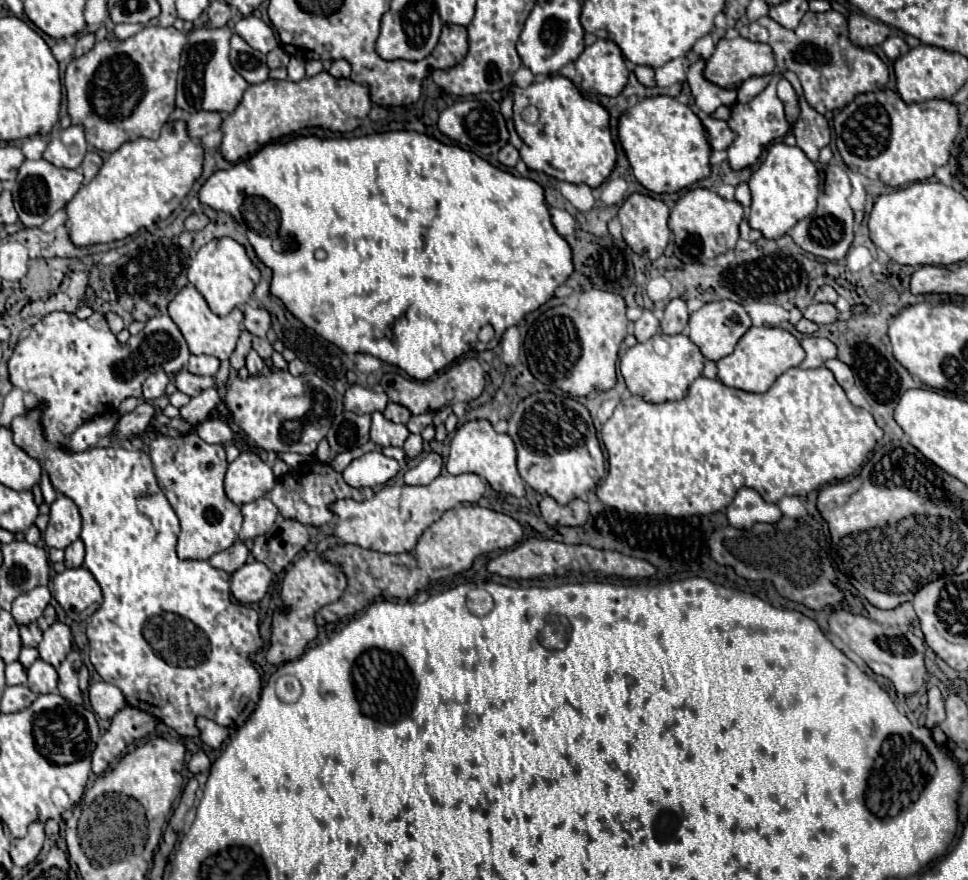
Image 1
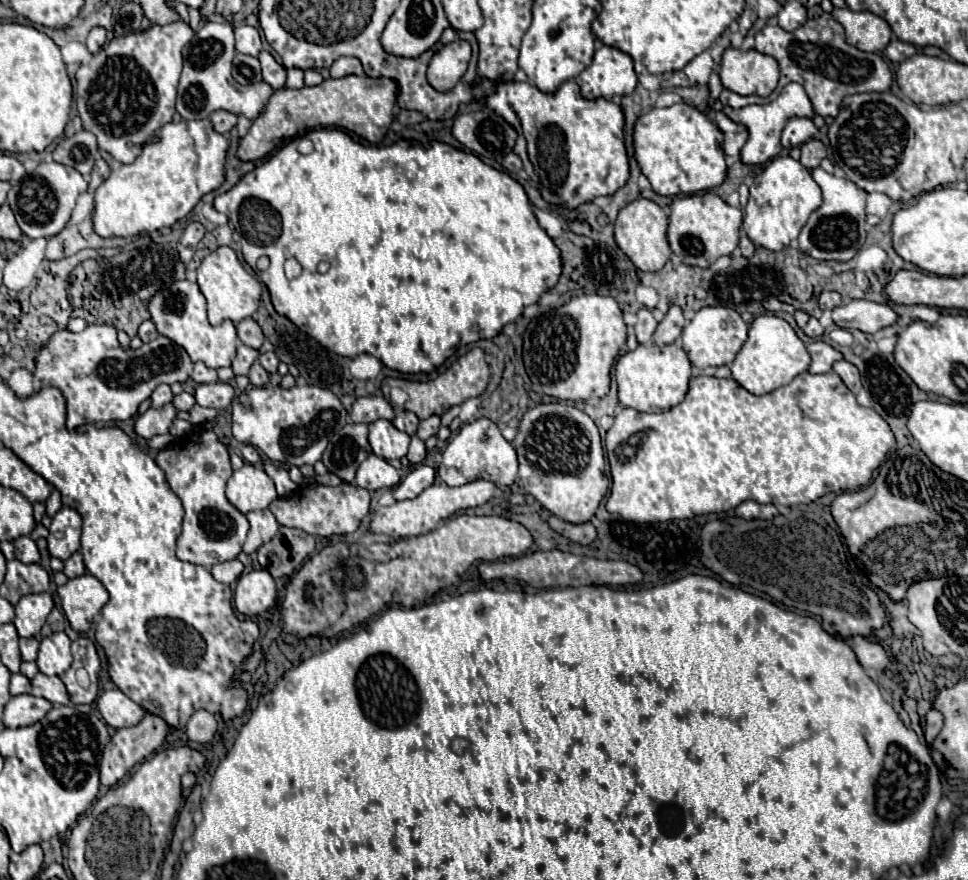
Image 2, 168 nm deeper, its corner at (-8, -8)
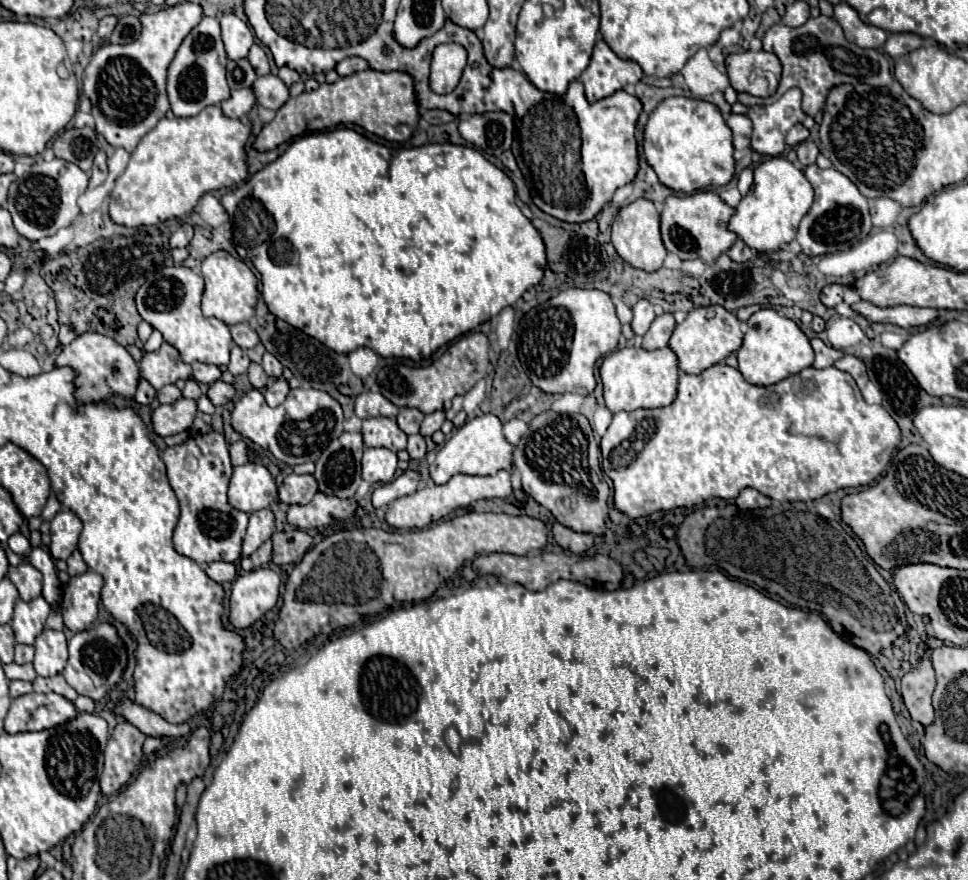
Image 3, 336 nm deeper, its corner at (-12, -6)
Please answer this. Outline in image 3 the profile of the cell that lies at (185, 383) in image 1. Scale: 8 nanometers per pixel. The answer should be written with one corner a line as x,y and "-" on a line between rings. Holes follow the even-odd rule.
216,381
210,385
208,389
208,397
210,401
218,407
218,405
228,405
236,395
236,389
232,383
224,383
224,381

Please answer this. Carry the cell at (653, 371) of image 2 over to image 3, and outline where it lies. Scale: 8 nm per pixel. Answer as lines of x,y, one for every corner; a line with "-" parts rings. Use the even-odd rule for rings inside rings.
624,347
612,351
602,359
600,381
604,389
604,403
612,413
666,407
676,399
678,389
676,355
668,347
656,351
646,351
642,347

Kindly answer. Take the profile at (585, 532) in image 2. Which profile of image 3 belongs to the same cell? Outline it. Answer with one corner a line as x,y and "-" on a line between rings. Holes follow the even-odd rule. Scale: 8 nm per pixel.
554,523
552,527
552,535
556,539
556,543
562,547
562,549
568,549
576,555
582,555
584,551
588,551
592,545
594,545
594,537
588,535
588,533
576,533
560,523

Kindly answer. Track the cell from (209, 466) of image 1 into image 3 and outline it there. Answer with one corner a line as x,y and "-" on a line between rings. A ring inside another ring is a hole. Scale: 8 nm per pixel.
218,431
194,435
182,445
168,447
162,453
162,461
166,463
168,483
180,501
180,519
172,537
174,549
198,565
212,561
234,563
240,557
248,515
234,509
226,499
232,463
224,435

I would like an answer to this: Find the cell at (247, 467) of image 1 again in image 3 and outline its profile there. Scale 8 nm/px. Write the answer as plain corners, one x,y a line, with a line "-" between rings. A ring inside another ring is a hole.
246,463
234,467
232,483
228,487
228,503
244,513
254,513
278,501
276,481
260,463

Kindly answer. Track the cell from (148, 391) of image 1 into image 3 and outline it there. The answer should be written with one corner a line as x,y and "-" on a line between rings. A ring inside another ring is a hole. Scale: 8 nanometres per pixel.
164,385
158,391
158,401
160,403
176,403
180,397
182,397
182,393
180,393
180,389
176,385

